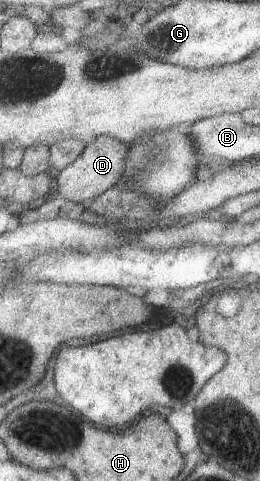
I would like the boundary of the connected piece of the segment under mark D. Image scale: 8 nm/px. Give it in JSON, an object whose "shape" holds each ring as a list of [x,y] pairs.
{"shape":[[[99,136],[86,145],[85,151],[75,163],[64,169],[55,179],[55,194],[80,205],[87,205],[95,196],[121,183],[126,173],[131,143],[111,136]]]}

